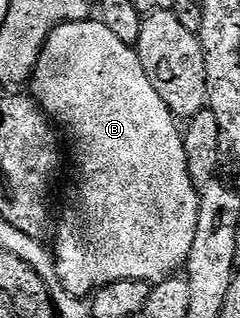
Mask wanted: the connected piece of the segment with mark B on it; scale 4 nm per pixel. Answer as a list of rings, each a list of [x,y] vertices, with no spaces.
[[[89,17],[84,20],[76,20],[73,23],[62,23],[50,32],[44,47],[37,57],[36,68],[31,75],[31,94],[40,104],[49,120],[61,123],[72,134],[72,155],[76,158],[76,171],[80,176],[76,179],[76,203],[80,211],[68,211],[64,220],[60,223],[60,232],[56,235],[56,264],[54,270],[62,281],[67,293],[76,296],[88,297],[97,289],[107,286],[109,283],[122,282],[125,279],[142,279],[147,281],[163,281],[173,273],[185,266],[188,254],[194,245],[194,233],[198,229],[198,213],[200,212],[200,197],[196,186],[190,181],[190,173],[186,169],[186,149],[184,137],[178,124],[178,119],[167,107],[158,91],[151,84],[142,67],[142,61],[137,55],[137,48],[131,43],[122,41],[114,29],[110,29],[107,22],[99,18]]]

